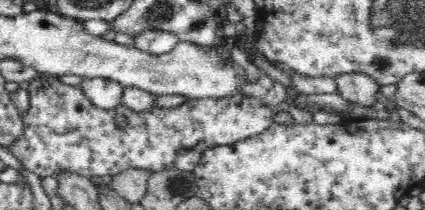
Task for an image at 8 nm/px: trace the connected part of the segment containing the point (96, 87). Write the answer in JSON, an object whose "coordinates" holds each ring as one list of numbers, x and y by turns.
{"coordinates":[[84,77,79,86,98,108,121,109,121,98,125,88,119,82,102,77]]}

